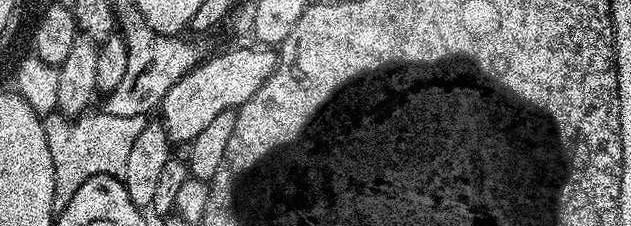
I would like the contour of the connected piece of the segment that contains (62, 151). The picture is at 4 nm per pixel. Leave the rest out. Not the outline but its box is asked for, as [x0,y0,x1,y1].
[43,111,148,209]

